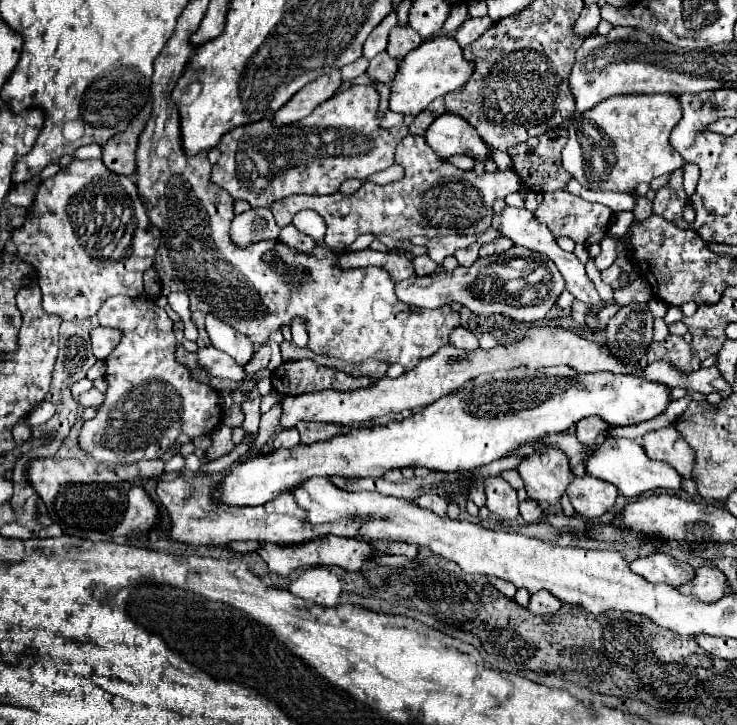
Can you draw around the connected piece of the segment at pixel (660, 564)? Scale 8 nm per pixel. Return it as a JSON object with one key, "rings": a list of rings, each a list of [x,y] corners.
{"rings":[[[655,552],[649,558],[633,560],[631,570],[653,584],[665,582],[671,586],[683,586],[695,578],[695,570],[691,564],[685,562],[683,566],[683,560],[677,560],[665,552]]]}

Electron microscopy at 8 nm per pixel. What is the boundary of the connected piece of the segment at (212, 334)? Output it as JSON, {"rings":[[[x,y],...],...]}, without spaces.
{"rings":[[[207,316],[207,334],[211,338],[213,348],[229,354],[241,366],[245,366],[255,352],[253,342],[245,334],[235,332],[235,328],[215,316]]]}

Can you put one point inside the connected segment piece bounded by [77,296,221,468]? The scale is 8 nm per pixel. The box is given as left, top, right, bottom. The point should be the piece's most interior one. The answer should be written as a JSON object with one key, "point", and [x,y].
{"point":[152,400]}

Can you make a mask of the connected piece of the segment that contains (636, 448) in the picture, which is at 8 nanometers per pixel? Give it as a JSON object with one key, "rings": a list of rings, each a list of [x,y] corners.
{"rings":[[[607,438],[585,462],[585,470],[589,476],[595,476],[599,480],[607,480],[627,498],[637,498],[643,492],[651,492],[657,488],[665,490],[679,490],[681,488],[681,476],[675,468],[667,466],[665,462],[655,462],[647,458],[645,450],[639,442],[629,438]]]}

